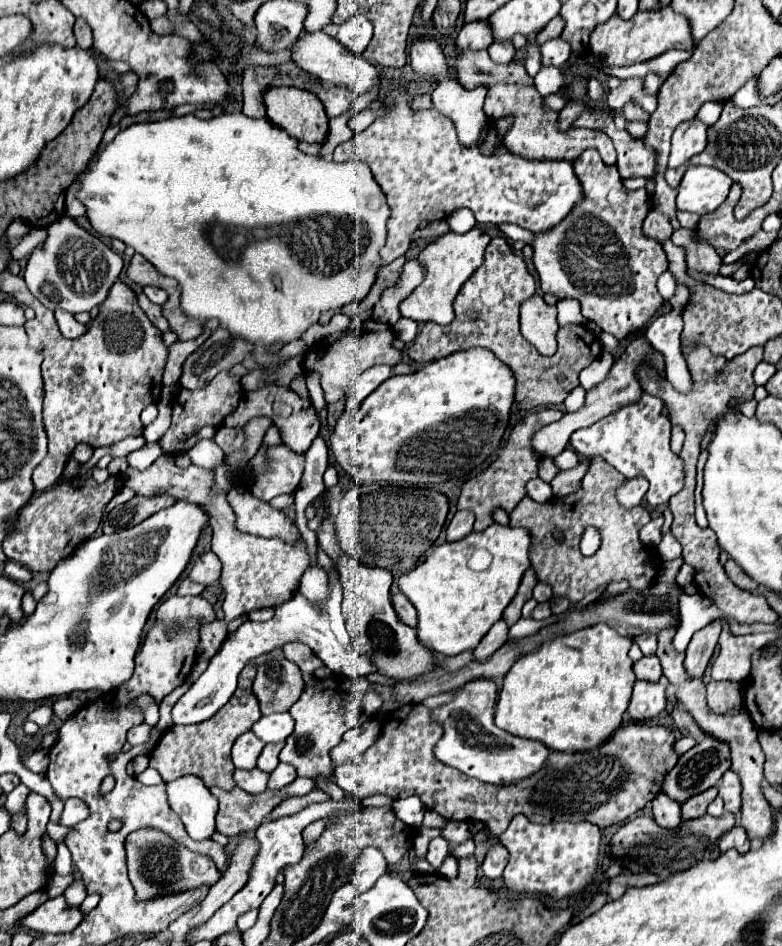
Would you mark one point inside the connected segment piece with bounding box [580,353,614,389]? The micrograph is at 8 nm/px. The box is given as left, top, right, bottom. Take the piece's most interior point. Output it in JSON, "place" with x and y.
{"place":[596,373]}

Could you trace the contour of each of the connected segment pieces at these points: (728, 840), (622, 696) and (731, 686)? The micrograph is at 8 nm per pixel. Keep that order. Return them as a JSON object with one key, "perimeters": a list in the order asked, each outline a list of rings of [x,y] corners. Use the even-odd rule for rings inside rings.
{"perimeters":[[[[736,825],[730,833],[724,833],[722,835],[720,851],[726,853],[728,849],[736,849],[740,855],[744,855],[750,849],[750,839],[746,837],[746,831],[740,825]]],[[[594,625],[544,643],[536,651],[520,657],[504,677],[504,687],[496,705],[496,725],[512,735],[542,741],[552,751],[598,749],[622,725],[632,687],[636,683],[632,659],[628,657],[630,645],[630,639],[614,633],[608,625]]],[[[710,681],[706,685],[708,709],[716,715],[738,711],[744,705],[744,683],[742,681]]]]}

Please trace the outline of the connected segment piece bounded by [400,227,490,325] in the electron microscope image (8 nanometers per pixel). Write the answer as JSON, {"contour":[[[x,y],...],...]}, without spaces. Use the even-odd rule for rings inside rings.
{"contour":[[[472,227],[466,233],[444,233],[436,241],[432,241],[418,259],[426,267],[426,279],[414,293],[410,293],[400,303],[400,313],[414,321],[436,321],[440,325],[450,325],[454,321],[454,299],[460,287],[472,277],[472,273],[484,263],[484,249],[490,243],[490,235],[486,235],[480,227]]]}

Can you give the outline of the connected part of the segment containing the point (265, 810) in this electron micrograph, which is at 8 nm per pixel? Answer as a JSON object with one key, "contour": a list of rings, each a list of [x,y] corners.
{"contour":[[[298,777],[296,781],[292,781],[292,785],[286,785],[278,791],[270,791],[266,789],[264,793],[258,793],[258,795],[250,795],[250,793],[244,793],[242,789],[234,787],[232,791],[222,791],[222,789],[210,789],[210,793],[218,799],[220,807],[218,807],[218,815],[216,815],[216,829],[226,835],[226,837],[234,837],[234,835],[240,835],[244,831],[254,831],[268,815],[274,807],[278,807],[284,799],[288,797],[302,797],[306,793],[310,793],[314,789],[314,781],[312,779],[302,779]]]}

